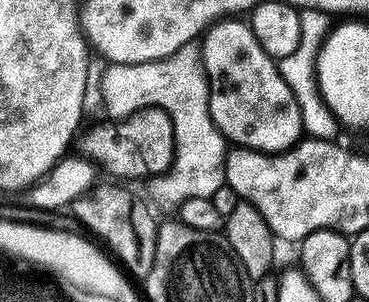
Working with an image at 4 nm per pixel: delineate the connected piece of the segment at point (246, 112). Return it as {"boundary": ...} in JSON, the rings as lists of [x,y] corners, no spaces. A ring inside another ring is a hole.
{"boundary":[[[224,19],[211,26],[200,45],[201,61],[208,77],[208,106],[212,121],[227,142],[238,147],[256,149],[260,153],[284,153],[297,144],[302,137],[304,124],[298,107],[295,90],[288,85],[287,78],[280,72],[277,62],[262,51],[251,26],[240,19]]]}

